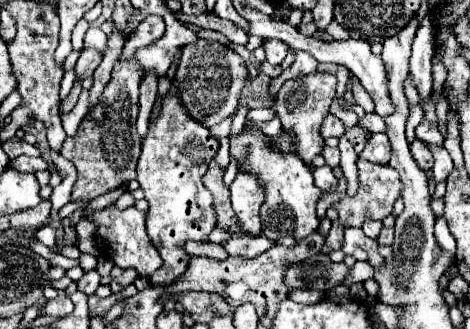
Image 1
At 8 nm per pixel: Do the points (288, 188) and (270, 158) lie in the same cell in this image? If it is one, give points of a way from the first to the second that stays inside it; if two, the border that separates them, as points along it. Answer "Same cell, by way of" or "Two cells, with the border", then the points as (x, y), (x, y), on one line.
Same cell, by way of (275, 175)

